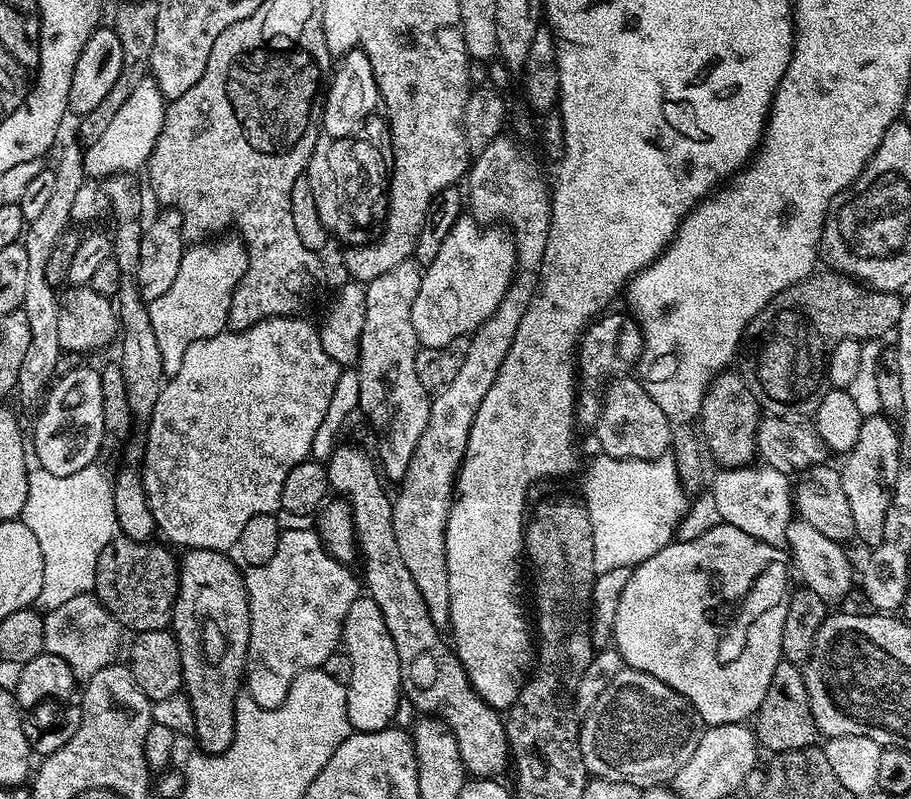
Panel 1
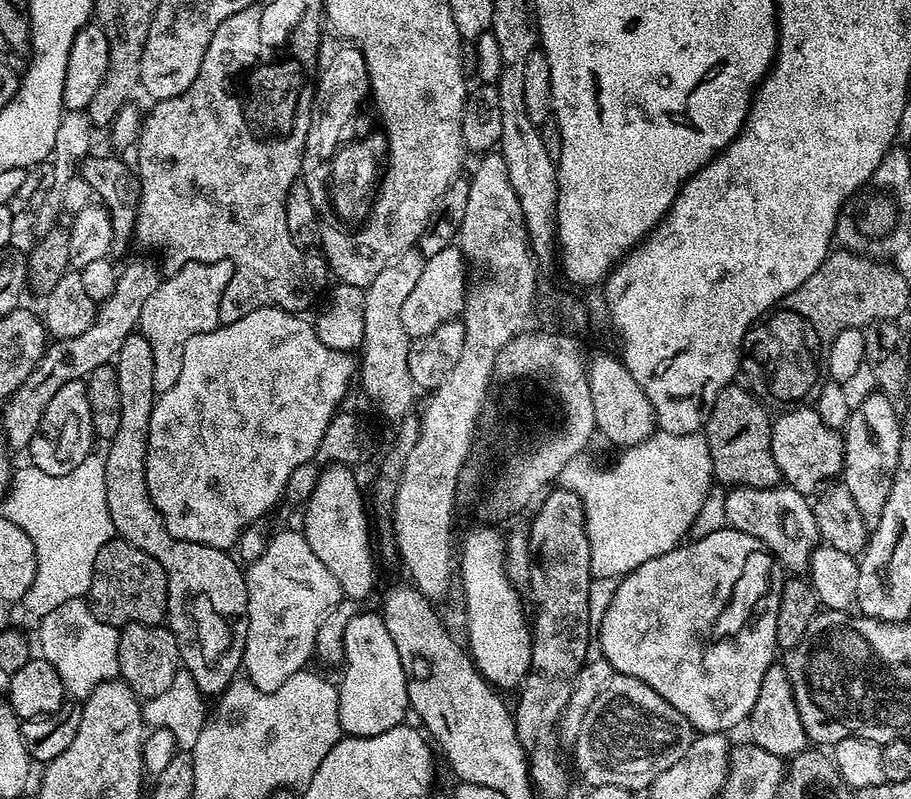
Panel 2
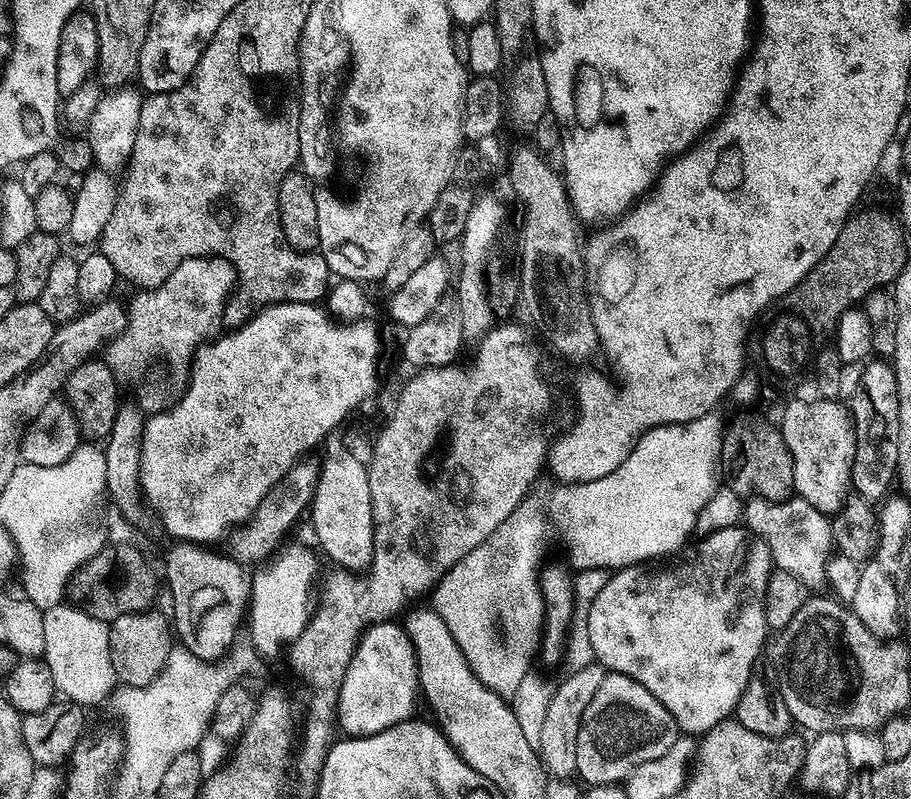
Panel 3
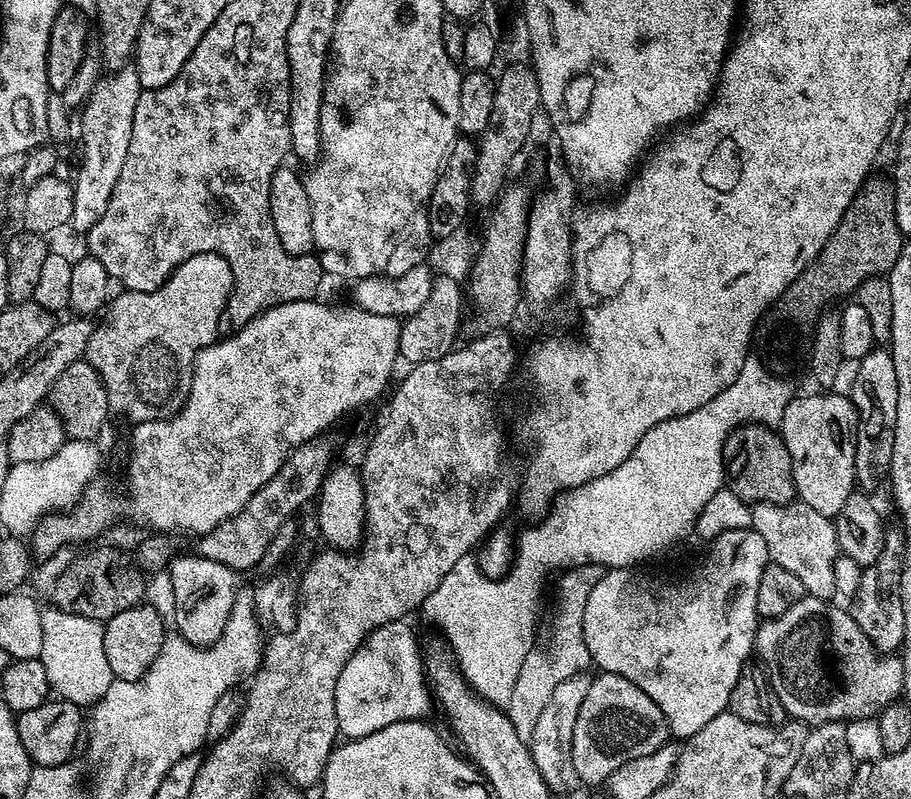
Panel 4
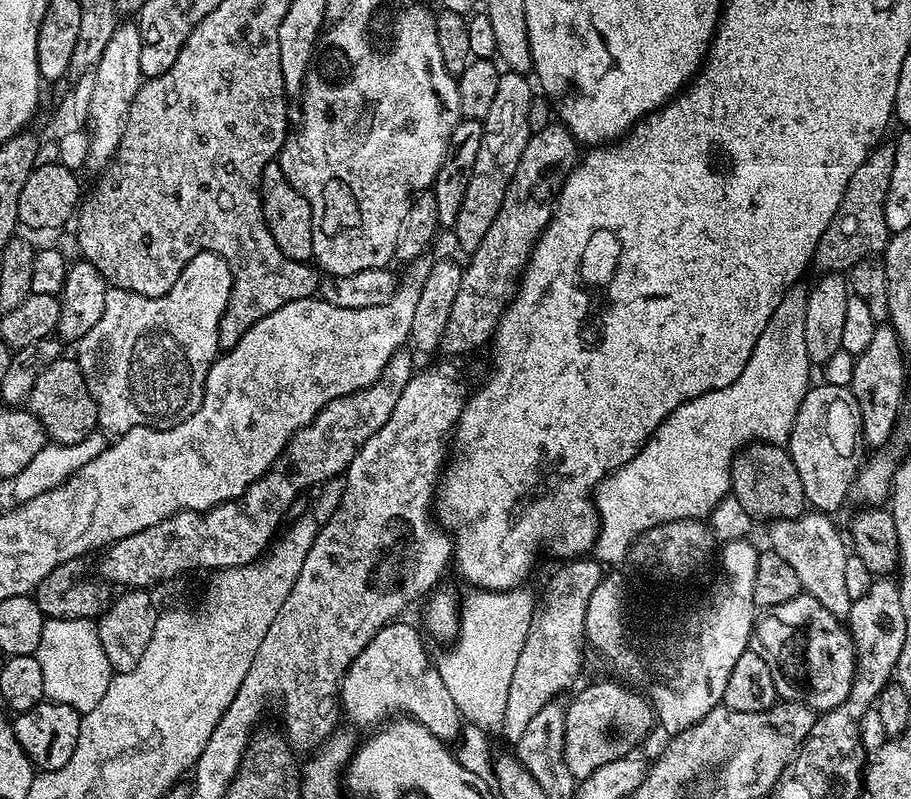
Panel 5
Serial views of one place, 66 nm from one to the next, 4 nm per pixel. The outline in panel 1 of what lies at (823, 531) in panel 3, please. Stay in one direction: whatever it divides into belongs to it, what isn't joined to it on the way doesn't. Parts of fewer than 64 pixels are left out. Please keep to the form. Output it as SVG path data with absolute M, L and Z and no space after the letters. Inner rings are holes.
M767 466L719 469L710 491L723 523L742 530L767 544L783 545L788 539L788 524L794 519L794 488L787 472ZM789 480L789 484L788 484Z

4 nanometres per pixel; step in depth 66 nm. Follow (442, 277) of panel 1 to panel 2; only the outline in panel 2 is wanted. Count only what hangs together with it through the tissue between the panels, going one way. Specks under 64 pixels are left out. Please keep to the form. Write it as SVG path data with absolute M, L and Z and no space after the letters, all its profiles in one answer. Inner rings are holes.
M456 246L441 250L425 259L422 278L418 278L413 293L410 298L406 298L406 303L402 306L402 324L406 326L409 337L434 334L438 326L457 319L463 313L470 287L467 271L469 272L466 257Z

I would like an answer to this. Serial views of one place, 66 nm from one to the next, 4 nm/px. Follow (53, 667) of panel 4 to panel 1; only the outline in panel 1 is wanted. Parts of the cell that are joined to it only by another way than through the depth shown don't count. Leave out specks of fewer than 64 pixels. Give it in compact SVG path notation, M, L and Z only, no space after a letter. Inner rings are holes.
M85 594L71 598L57 609L50 610L44 619L44 649L58 654L66 666L70 666L77 681L87 682L98 670L117 659L122 629L118 621L100 605L95 595Z

